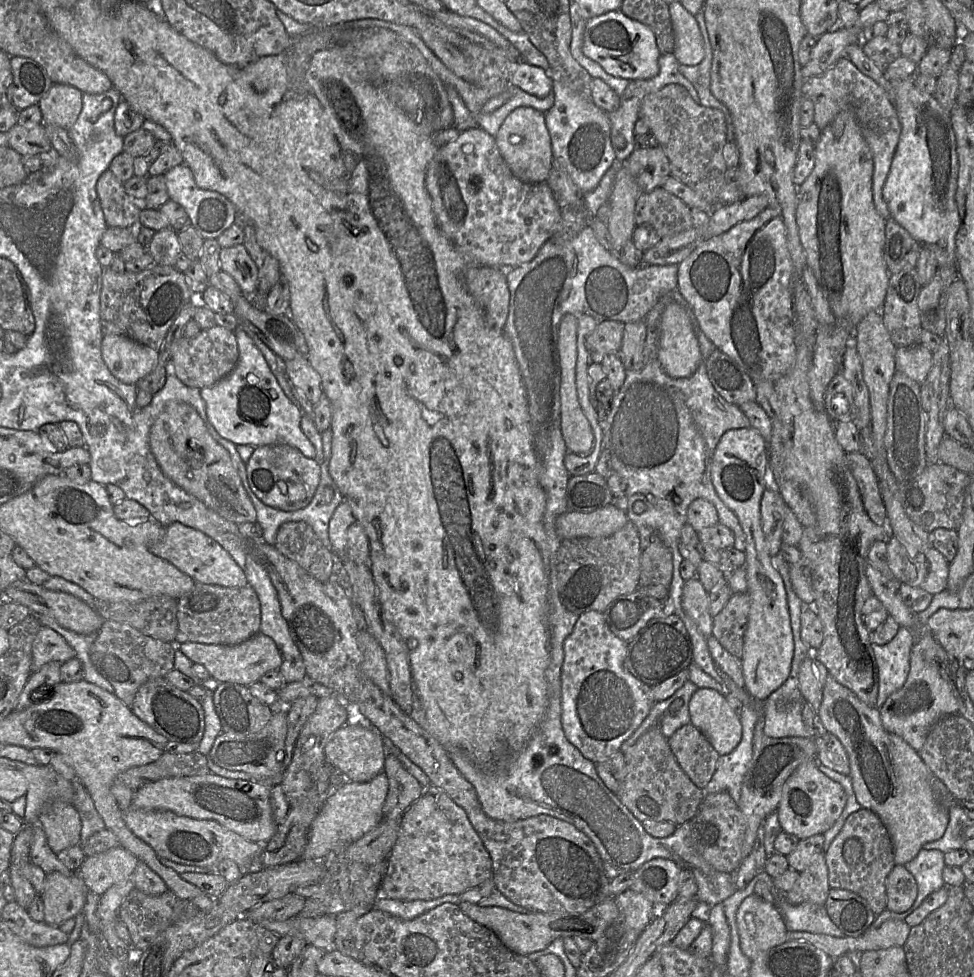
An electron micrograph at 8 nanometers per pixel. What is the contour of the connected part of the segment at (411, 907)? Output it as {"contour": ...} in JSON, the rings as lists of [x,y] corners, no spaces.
{"contour":[[[448,894],[444,899],[433,902],[430,902],[430,900],[401,901],[378,897],[375,902],[375,907],[378,910],[392,916],[404,920],[411,920],[443,903],[453,903],[459,905],[461,902],[462,900],[459,898],[459,895],[454,894]]]}

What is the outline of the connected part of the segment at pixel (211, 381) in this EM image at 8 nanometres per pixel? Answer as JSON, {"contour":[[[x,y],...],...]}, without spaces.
{"contour":[[[215,325],[201,330],[192,338],[180,337],[171,349],[171,361],[179,380],[188,387],[202,389],[210,387],[227,377],[235,368],[239,357],[234,332]]]}

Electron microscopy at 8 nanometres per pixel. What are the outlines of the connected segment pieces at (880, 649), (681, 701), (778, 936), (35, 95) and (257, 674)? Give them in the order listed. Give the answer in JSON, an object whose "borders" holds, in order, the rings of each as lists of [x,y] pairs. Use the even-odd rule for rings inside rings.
{"borders":[[[[899,627],[895,637],[887,644],[872,643],[879,675],[879,691],[876,707],[879,709],[886,699],[905,683],[910,669],[910,653],[916,641],[915,634]]],[[[687,680],[671,697],[655,702],[640,726],[622,743],[620,752],[624,754],[640,736],[656,725],[664,736],[669,738],[680,727],[691,723],[689,702],[698,688],[696,684]]],[[[751,894],[740,904],[736,926],[743,954],[751,961],[760,953],[785,943],[787,928],[776,903]]],[[[21,56],[12,57],[10,63],[13,75],[13,106],[23,110],[38,104],[53,85],[45,69],[34,60]]],[[[260,632],[236,645],[185,642],[178,649],[193,663],[205,666],[211,677],[217,681],[244,686],[258,681],[268,671],[277,670],[284,660],[273,639]]]]}

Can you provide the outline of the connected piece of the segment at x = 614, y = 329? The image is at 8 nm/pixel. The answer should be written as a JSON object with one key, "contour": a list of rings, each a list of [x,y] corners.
{"contour":[[[599,321],[594,331],[585,339],[585,346],[592,362],[601,364],[605,356],[619,355],[624,327],[623,322]]]}

